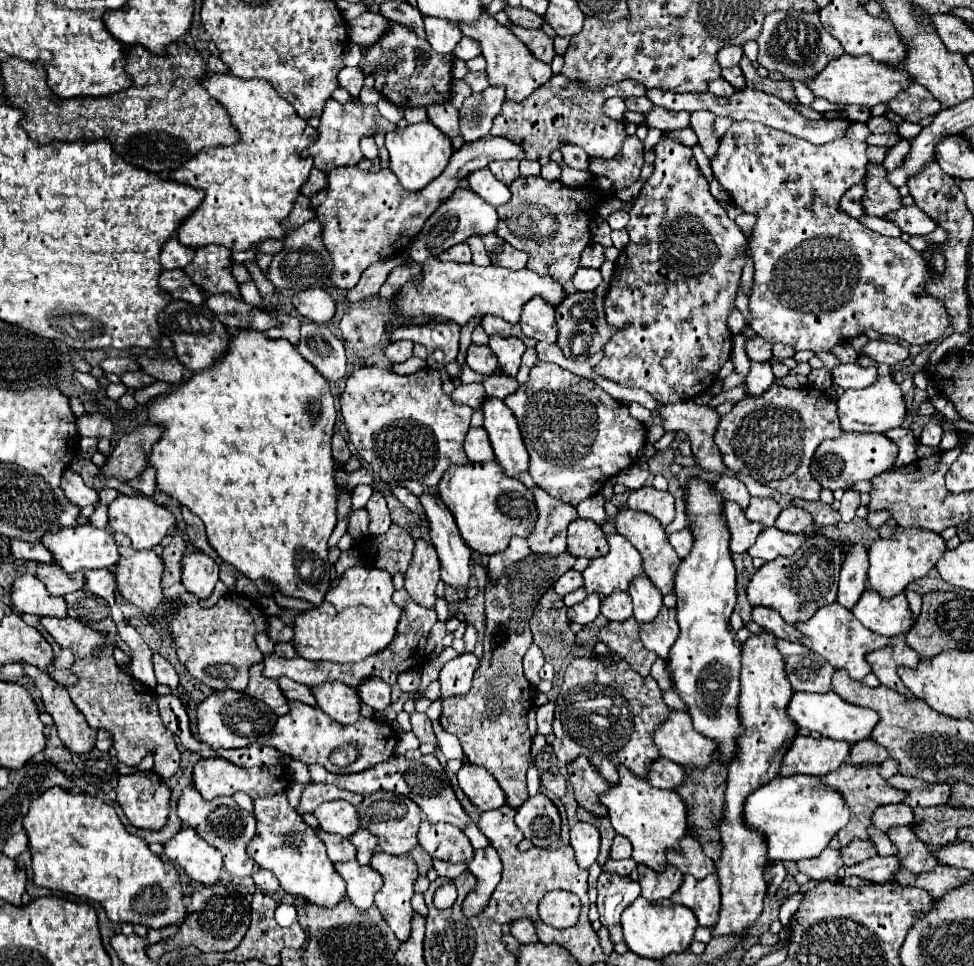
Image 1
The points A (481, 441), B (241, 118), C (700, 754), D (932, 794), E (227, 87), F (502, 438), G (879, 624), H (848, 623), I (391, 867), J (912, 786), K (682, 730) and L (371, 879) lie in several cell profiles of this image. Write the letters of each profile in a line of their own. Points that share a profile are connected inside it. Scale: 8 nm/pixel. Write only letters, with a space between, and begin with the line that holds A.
A
B E
C K
D J
F
G
H
I
L

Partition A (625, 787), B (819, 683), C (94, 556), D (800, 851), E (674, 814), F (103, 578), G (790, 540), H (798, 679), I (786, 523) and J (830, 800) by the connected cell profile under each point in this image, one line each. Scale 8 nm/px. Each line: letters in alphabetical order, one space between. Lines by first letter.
A E
B H
C
D J
F
G
I

